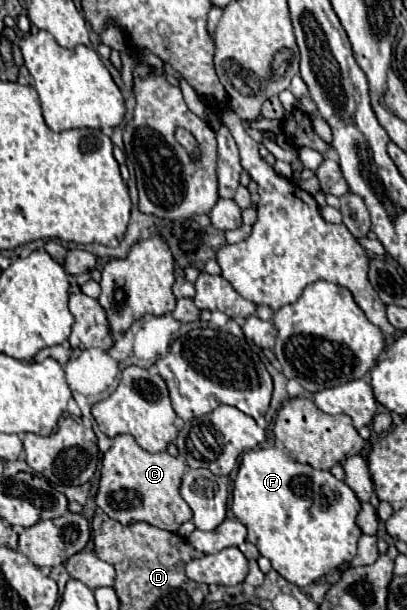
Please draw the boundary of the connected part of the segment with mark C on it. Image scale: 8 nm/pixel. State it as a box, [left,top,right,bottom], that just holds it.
[95,434,193,532]

